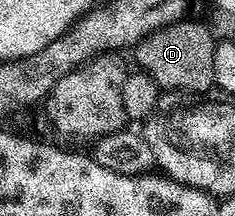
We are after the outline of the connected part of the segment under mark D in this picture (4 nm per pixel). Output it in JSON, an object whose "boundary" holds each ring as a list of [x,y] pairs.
{"boundary":[[[178,21],[161,27],[146,35],[136,44],[137,64],[140,70],[150,75],[158,88],[165,91],[205,91],[214,86],[215,49],[218,40],[201,23]]]}

